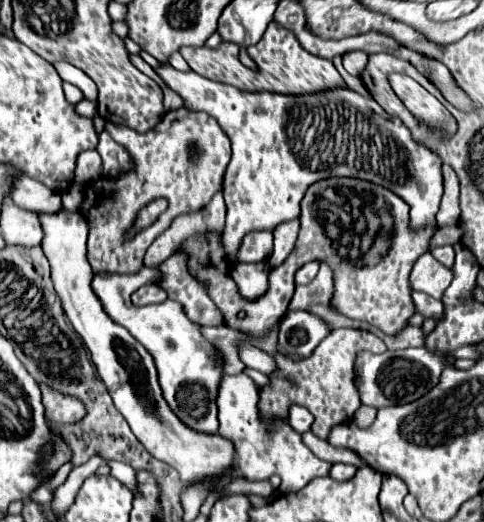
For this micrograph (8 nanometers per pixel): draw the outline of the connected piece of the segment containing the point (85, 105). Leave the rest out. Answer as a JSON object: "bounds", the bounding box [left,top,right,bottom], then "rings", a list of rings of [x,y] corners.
{"bounds":[75,99,97,118],"rings":[[[83,99],[76,105],[75,111],[81,116],[91,118],[93,115],[97,114],[97,102]]]}

